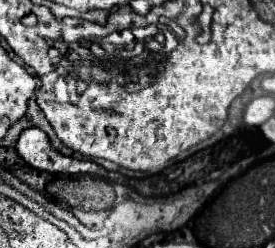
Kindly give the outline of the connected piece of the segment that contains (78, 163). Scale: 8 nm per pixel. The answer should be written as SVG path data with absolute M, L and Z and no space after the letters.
M29 127L21 133L17 145L17 153L35 169L47 171L47 173L65 173L75 175L78 173L93 174L98 169L98 164L93 161L73 159L67 155L61 155L51 147L51 141L45 131L39 127Z

